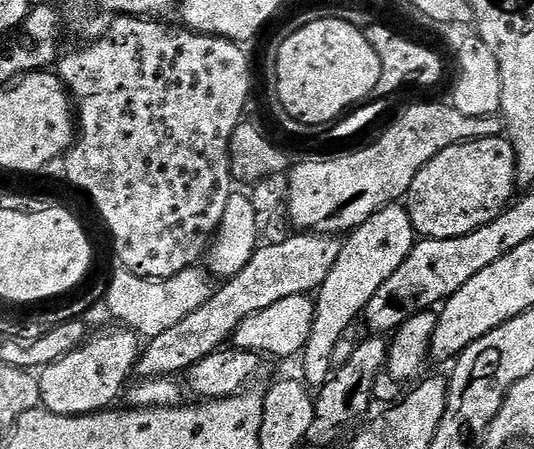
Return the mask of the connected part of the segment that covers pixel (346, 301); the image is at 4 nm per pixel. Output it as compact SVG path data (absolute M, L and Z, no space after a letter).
M393 202L385 208L379 208L374 215L366 218L366 222L362 222L362 226L347 233L346 239L340 246L338 262L334 262L326 282L322 282L322 286L314 296L316 306L314 326L310 326L310 338L302 353L305 376L303 379L309 385L319 386L328 381L328 377L333 373L331 359L334 346L339 339L349 335L348 327L355 320L357 323L370 298L378 294L382 282L386 282L386 278L390 278L390 274L394 274L394 270L398 270L398 266L406 262L417 239L408 209L400 202Z

